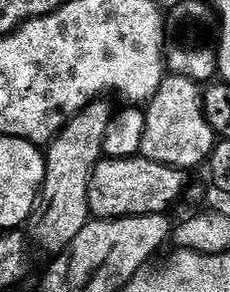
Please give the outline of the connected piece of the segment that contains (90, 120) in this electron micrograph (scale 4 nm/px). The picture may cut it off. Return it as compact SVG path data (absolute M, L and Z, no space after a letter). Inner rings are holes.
M93 100L84 109L77 111L72 118L68 119L63 130L52 139L47 147L44 159L44 186L40 189L38 205L32 209L32 214L28 217L26 234L31 245L33 242L34 245L41 246L48 256L55 256L64 251L74 240L74 236L78 236L78 232L82 232L82 228L87 226L90 221L88 185L92 169L96 167L97 162L101 161L104 152L102 140L106 136L106 124L110 124L114 113L113 107L108 107L102 101L104 100Z

